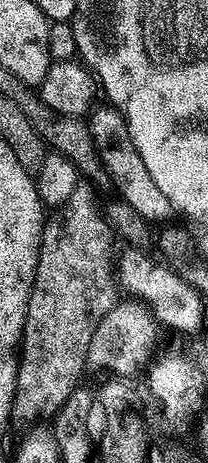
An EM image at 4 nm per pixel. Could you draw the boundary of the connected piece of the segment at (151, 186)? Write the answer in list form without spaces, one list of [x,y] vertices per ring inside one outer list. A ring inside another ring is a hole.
[[[109,103],[97,104],[87,118],[88,129],[91,139],[96,147],[99,159],[111,177],[113,188],[124,203],[130,205],[139,216],[142,216],[149,223],[163,222],[166,209],[169,208],[168,199],[155,184],[154,179],[147,172],[142,157],[135,148],[133,139],[129,135],[129,127],[125,123],[119,110]]]

